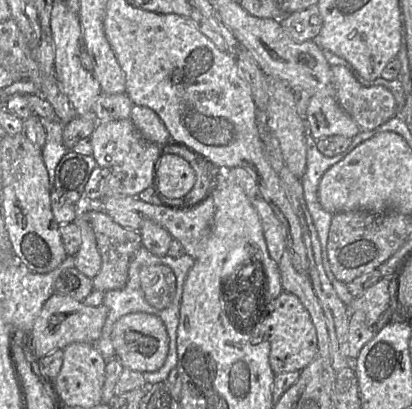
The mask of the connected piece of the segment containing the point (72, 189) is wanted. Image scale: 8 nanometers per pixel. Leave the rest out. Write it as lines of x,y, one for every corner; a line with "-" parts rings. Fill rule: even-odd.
68,151
55,169
52,190
61,195
65,201
76,204
95,167
97,163
92,156

